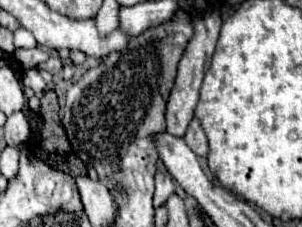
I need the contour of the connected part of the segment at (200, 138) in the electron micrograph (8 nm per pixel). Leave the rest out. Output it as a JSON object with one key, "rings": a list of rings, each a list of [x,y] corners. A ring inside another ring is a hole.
{"rings":[[[192,119],[192,123],[188,125],[188,131],[186,131],[186,135],[184,135],[184,141],[188,143],[188,147],[190,147],[196,155],[206,157],[206,153],[208,153],[208,139],[206,139],[206,133],[204,133],[204,129],[200,127],[198,119]]]}

